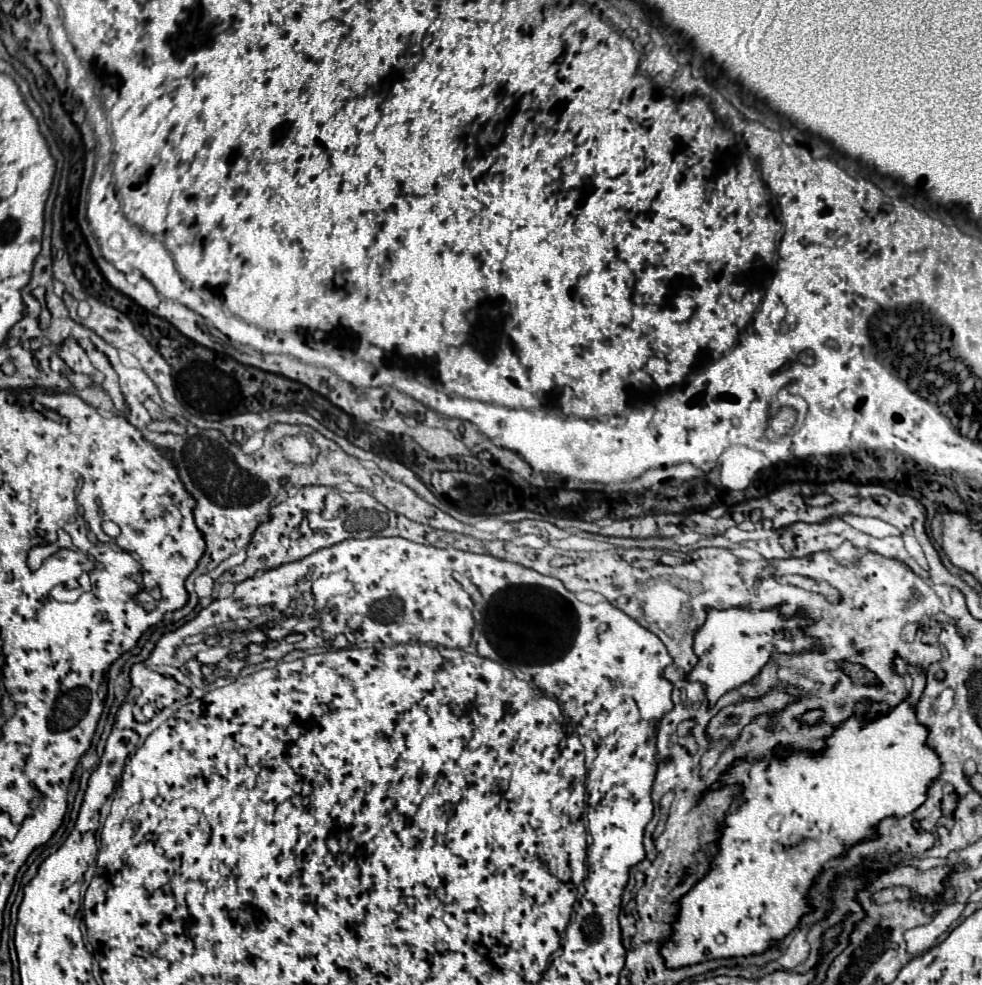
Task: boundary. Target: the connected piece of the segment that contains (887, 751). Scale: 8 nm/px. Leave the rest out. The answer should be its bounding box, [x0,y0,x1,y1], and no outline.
[662,659,940,969]

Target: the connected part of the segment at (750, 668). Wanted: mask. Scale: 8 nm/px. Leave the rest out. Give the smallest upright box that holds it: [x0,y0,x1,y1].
[688,607,814,705]

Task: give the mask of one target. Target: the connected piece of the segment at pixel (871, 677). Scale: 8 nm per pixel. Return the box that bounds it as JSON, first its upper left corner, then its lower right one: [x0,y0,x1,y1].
[838,661,876,685]

